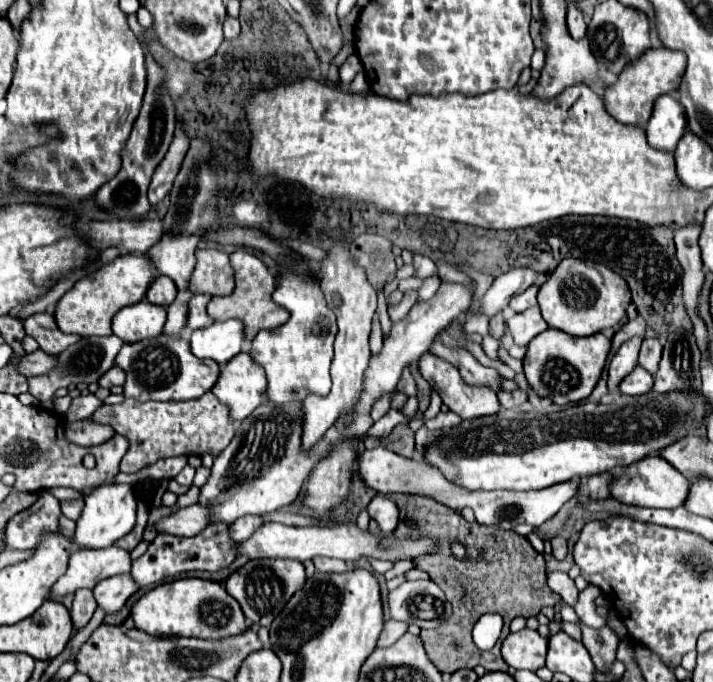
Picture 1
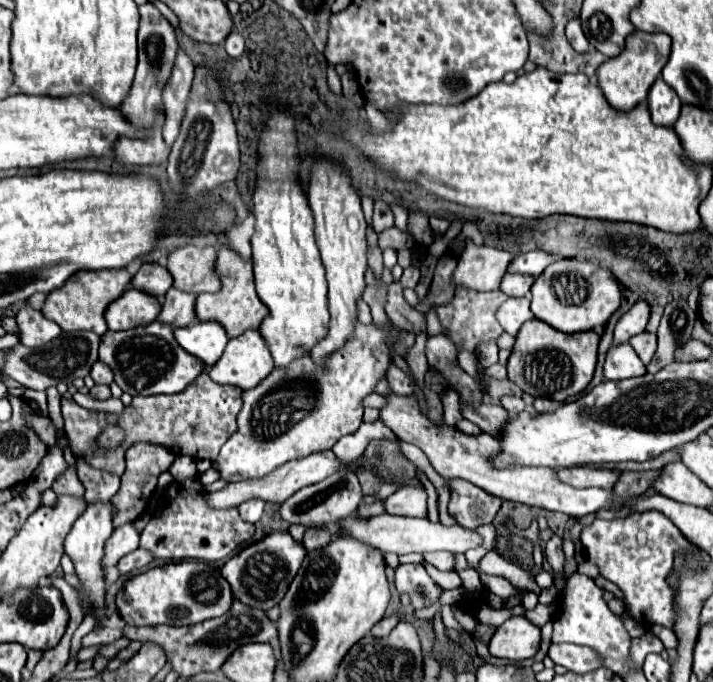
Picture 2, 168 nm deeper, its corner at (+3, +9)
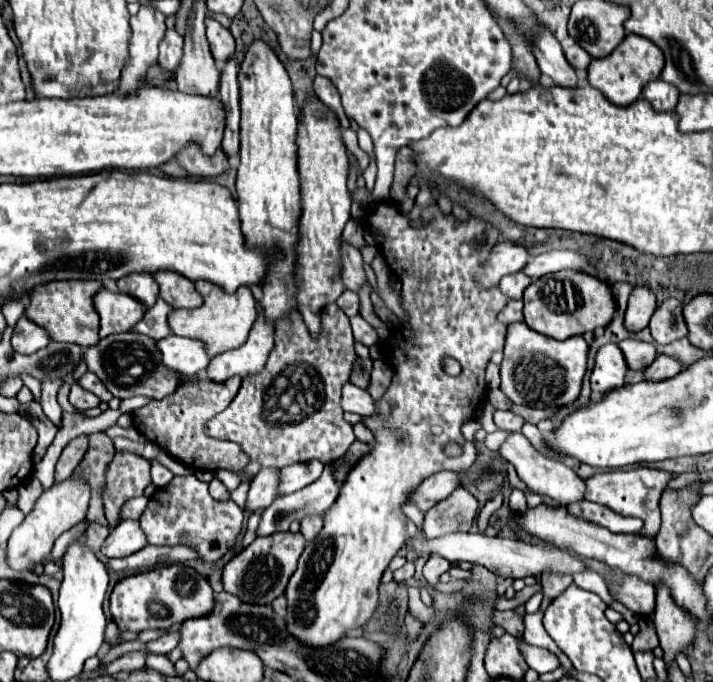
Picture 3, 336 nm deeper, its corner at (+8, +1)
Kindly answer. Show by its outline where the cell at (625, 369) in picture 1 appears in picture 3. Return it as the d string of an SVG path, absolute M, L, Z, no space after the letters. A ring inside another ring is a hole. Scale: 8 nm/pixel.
M641 286L633 288L629 306L627 306L627 314L625 314L625 328L631 332L639 332L647 328L655 308L657 308L655 296L647 288L641 288Z

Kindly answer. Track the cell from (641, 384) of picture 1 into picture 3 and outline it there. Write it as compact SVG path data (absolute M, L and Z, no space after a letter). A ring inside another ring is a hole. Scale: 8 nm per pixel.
M605 344L595 358L595 368L590 377L592 393L591 402L601 400L607 390L615 388L615 386L623 386L625 384L625 376L627 376L627 362L619 350L617 344Z

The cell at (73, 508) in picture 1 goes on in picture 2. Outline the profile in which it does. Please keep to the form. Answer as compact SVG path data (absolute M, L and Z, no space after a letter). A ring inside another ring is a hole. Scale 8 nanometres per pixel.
M68 466L62 476L52 484L52 490L56 494L72 494L72 496L84 496L84 486L78 480L76 466Z

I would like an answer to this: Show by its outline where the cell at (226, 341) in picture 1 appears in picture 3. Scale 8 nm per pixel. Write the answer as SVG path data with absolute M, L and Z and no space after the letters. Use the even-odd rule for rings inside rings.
M171 334L159 340L157 348L161 350L165 366L183 376L199 376L207 370L211 362L211 356L207 354L205 344L193 338L181 338Z

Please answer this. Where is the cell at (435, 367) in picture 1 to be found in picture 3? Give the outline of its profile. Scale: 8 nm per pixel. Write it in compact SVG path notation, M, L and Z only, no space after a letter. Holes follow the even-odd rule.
M509 432L507 440L501 444L499 448L499 456L505 458L507 462L511 462L519 474L519 478L537 494L547 494L553 500L557 500L559 504L571 504L583 498L583 490L585 490L585 482L561 460L549 458L545 454L539 454L531 442L521 434L521 432Z

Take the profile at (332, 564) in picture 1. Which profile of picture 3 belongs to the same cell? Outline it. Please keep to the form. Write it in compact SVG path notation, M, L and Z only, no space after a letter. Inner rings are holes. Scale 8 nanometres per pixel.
M311 516L311 518L301 520L301 534L303 534L303 538L307 542L311 542L311 538L315 538L321 532L321 526L323 526L323 518L319 518L319 516Z

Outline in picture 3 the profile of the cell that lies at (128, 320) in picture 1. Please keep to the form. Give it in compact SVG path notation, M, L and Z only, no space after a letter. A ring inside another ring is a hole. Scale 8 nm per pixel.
M101 290L95 296L95 310L101 316L101 332L105 338L117 332L129 332L145 314L145 308L127 294L113 294L109 290Z

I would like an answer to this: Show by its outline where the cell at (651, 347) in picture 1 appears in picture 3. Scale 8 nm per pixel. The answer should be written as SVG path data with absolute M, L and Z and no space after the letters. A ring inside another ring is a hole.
M623 340L619 342L619 348L627 360L627 366L631 370L645 370L657 356L657 350L653 344L641 342L641 340Z

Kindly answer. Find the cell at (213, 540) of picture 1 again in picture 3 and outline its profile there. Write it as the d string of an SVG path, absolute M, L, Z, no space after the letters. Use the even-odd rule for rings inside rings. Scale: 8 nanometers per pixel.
M189 474L177 476L169 482L169 486L157 488L139 522L147 536L147 544L187 546L197 552L199 560L217 562L239 544L243 532L243 510L233 500L213 500L207 490L207 482Z

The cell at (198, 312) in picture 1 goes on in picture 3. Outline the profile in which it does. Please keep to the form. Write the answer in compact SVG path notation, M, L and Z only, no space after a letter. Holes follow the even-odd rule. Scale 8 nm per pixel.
M161 298L155 302L155 306L151 306L143 320L133 328L133 332L139 332L139 334L145 334L149 338L155 338L155 340L161 340L161 338L167 338L171 334L171 328L169 328L169 314L171 314L173 306L169 306L167 302L161 302Z

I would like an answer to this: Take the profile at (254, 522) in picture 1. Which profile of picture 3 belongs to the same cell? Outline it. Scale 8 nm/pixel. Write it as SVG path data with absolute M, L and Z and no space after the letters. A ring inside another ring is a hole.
M263 468L251 484L253 486L249 488L245 508L249 512L267 508L275 500L275 496L277 496L277 470Z

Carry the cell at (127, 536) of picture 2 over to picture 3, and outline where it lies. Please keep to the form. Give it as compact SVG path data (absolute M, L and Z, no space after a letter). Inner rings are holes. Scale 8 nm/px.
M121 520L111 534L107 536L105 544L101 546L101 554L105 558L125 558L133 552L141 550L147 544L143 530L139 528L137 520Z

